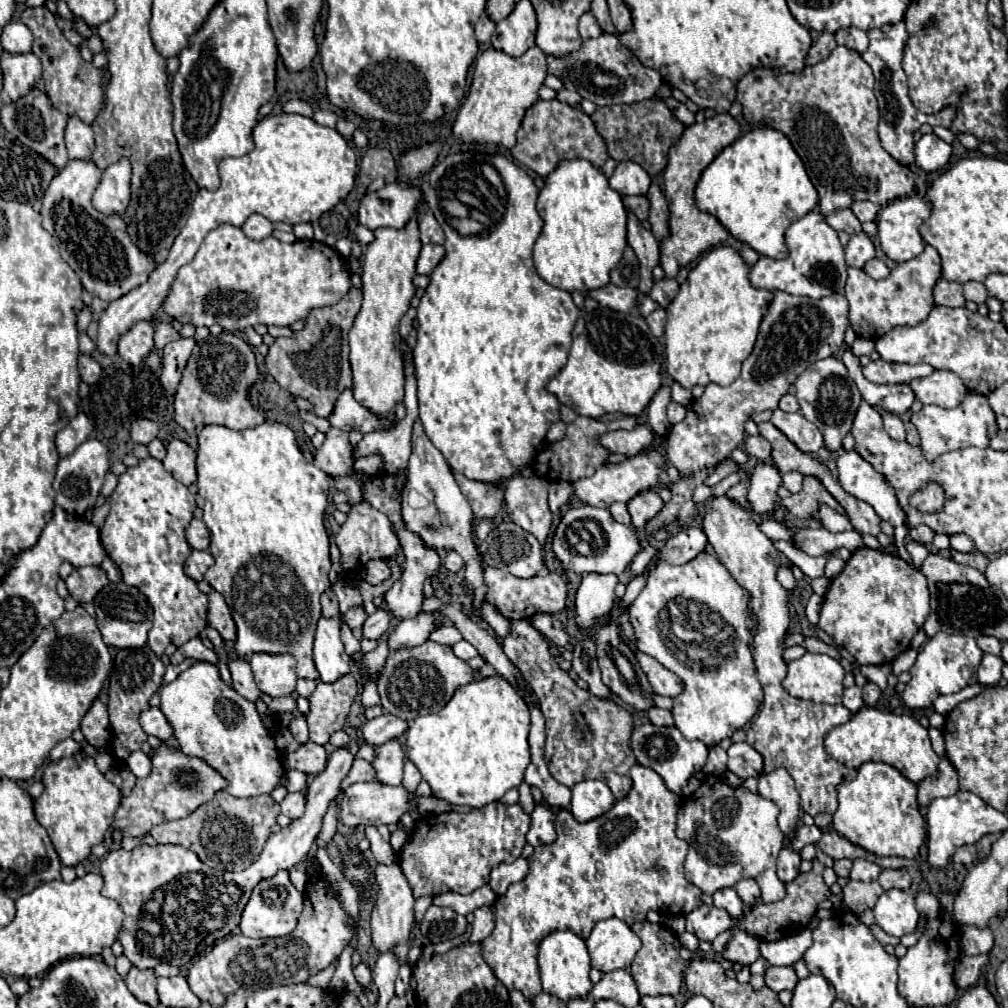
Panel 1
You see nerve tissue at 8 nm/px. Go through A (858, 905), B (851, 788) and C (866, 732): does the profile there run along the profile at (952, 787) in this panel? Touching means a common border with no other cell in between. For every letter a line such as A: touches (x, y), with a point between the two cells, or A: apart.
A: apart
B: touches (916, 800)
C: touches (935, 775)

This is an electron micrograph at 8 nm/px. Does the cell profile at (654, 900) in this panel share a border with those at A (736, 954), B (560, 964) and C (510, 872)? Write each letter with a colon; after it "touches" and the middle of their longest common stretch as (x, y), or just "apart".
A: apart
B: touches (539, 945)
C: touches (516, 882)

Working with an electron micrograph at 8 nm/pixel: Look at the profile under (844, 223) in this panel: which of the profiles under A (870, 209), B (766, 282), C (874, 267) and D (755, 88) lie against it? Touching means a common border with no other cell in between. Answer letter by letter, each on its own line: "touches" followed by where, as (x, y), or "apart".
A: touches (855, 215)
B: touches (829, 225)
C: apart
D: touches (837, 210)

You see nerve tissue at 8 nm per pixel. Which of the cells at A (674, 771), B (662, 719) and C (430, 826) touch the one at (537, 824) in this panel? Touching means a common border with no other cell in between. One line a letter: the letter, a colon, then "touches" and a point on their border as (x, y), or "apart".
A: apart
B: apart
C: touches (528, 828)

